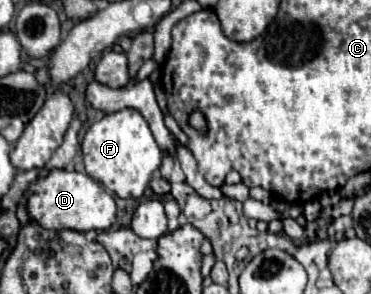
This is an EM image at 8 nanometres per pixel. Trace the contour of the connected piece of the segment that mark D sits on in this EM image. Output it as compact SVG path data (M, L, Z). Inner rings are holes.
M52 169L46 177L36 179L26 189L26 209L32 221L44 229L74 229L74 231L106 231L116 221L116 203L102 183L74 169Z

